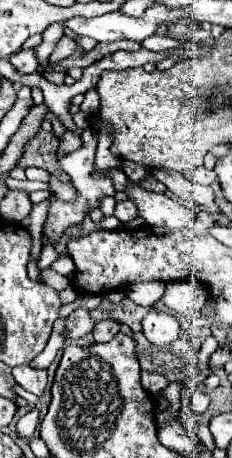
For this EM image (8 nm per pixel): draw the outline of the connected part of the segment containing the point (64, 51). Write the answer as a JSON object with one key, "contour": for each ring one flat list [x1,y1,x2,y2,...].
{"contour":[[63,35,63,37,57,41,55,51,53,51,53,53,51,53,51,57,49,57,49,63,59,63,61,59,69,57,75,49,77,49,77,43,75,43,69,35]]}

